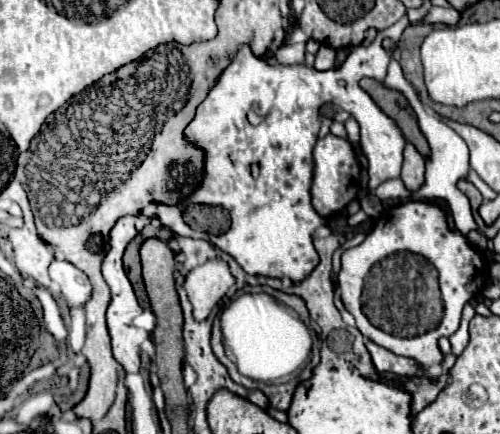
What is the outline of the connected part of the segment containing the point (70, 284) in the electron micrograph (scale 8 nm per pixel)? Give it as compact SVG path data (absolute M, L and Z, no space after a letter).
M54 259L50 263L48 271L50 271L50 279L54 283L58 283L58 287L70 307L82 307L90 299L90 281L72 263Z

